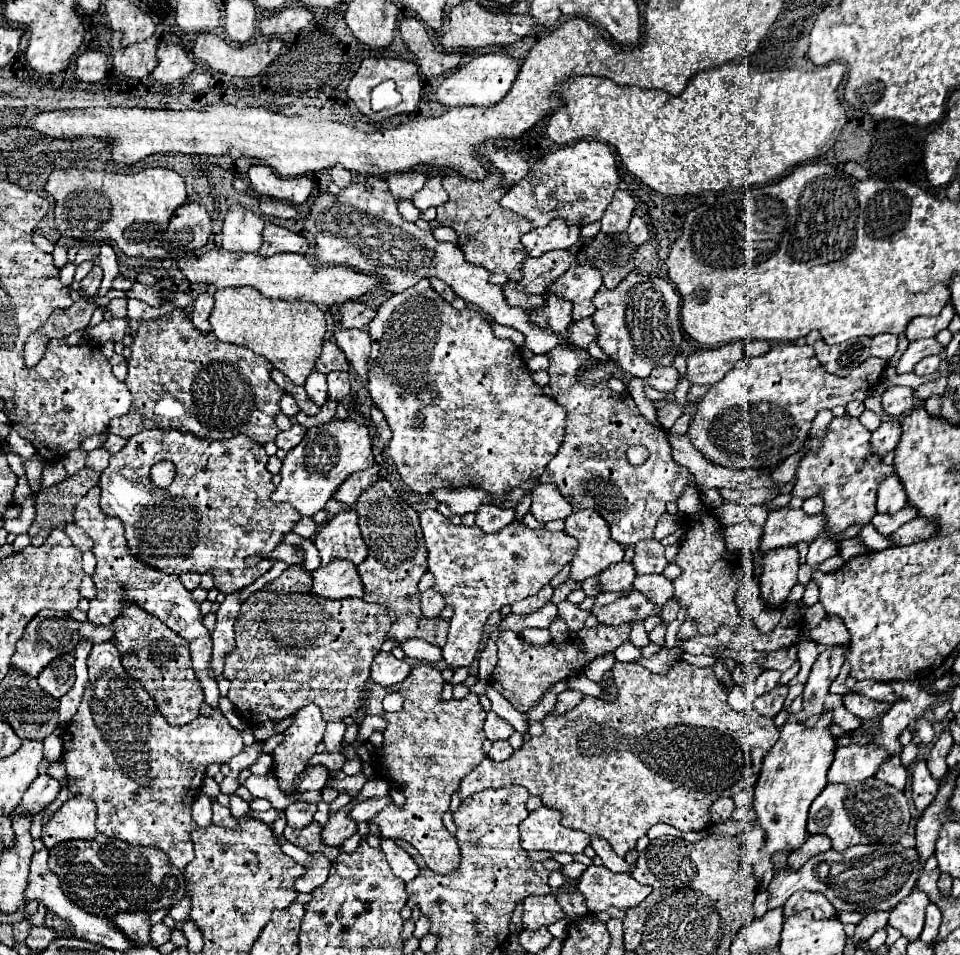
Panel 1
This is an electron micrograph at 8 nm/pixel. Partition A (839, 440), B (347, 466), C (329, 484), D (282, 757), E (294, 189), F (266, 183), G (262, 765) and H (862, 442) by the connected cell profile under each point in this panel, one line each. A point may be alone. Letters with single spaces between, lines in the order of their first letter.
A H
B C
D
E F
G

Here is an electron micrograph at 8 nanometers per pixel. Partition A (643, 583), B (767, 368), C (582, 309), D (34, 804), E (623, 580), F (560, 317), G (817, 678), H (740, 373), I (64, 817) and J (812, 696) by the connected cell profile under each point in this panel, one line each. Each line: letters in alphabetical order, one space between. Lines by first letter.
A
B H
C
D
E
F
G J
I

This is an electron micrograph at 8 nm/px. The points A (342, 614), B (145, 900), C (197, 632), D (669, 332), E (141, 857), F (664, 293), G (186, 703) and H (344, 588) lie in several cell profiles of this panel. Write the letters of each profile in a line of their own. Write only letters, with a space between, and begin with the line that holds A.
A
B E
C
D F
G
H

